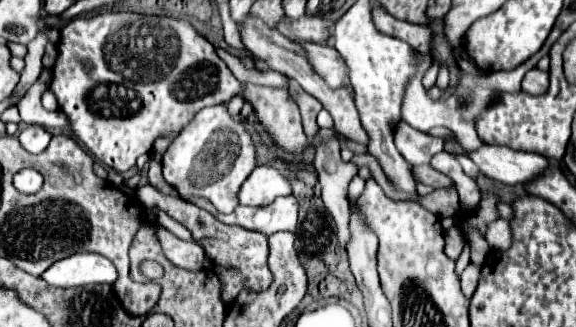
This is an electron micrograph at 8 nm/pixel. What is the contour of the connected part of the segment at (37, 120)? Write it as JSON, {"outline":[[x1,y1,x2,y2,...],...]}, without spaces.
{"outline":[[44,68,40,79,28,89,28,93,24,95,24,99,18,103,17,108,21,117,21,120,26,125,40,125,40,127,64,127,68,129,66,125,66,117,62,117,60,113,50,113,42,107,40,103,40,95,48,89,50,85,50,71]]}

